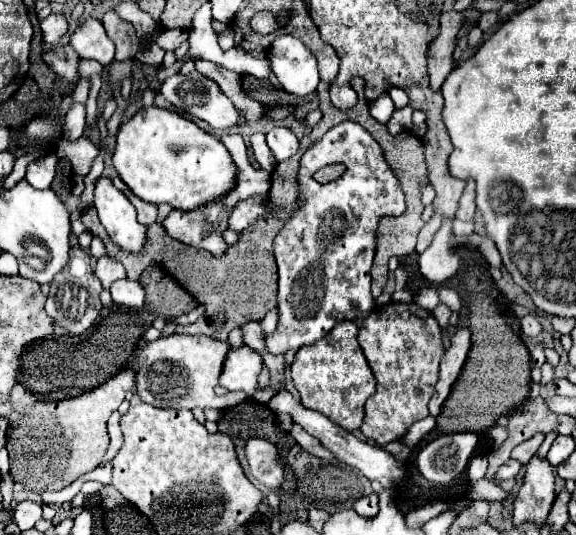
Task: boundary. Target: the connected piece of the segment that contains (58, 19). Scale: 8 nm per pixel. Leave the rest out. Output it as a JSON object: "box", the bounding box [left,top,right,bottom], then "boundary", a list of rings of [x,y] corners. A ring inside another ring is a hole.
{"box":[41,16,67,44],"boundary":[[[49,16],[47,20],[41,20],[41,30],[43,30],[43,40],[49,44],[57,44],[61,36],[67,32],[67,20],[63,16]]]}

